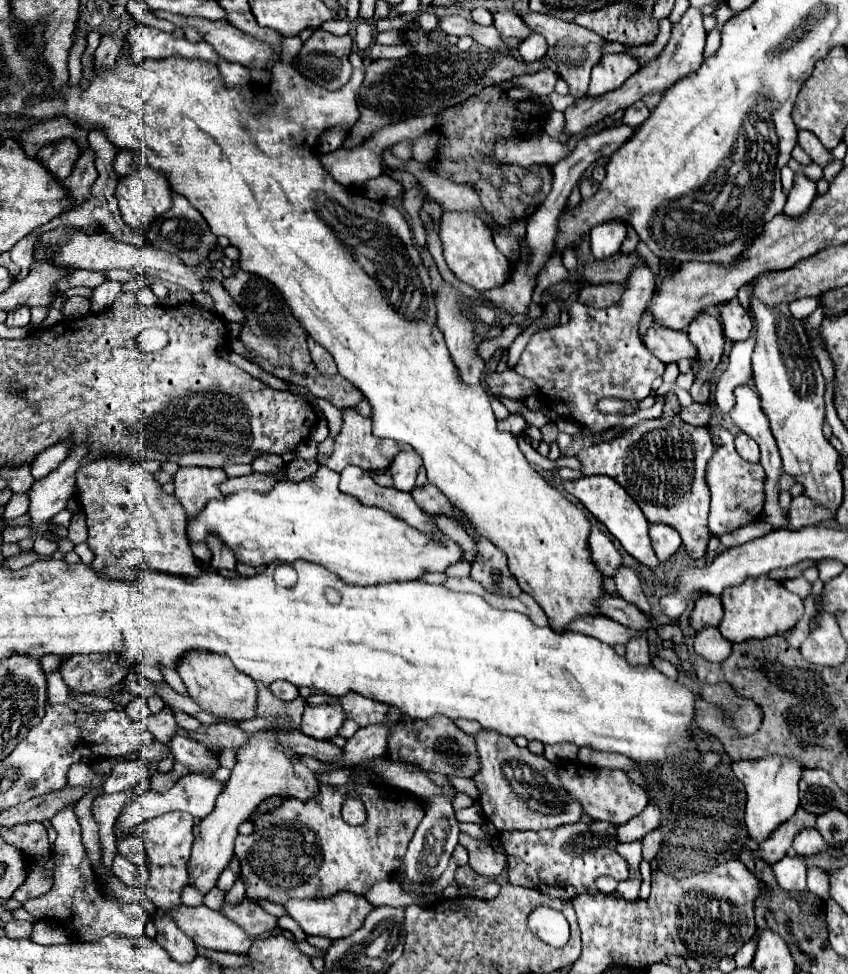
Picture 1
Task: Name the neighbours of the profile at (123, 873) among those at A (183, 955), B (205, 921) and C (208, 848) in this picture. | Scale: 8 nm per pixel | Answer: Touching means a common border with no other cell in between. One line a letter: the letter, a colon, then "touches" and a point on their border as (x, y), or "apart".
A: touches (148, 876)
B: apart
C: apart

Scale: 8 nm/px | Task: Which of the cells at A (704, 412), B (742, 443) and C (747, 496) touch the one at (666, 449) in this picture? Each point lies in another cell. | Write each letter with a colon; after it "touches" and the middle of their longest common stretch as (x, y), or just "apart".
A: touches (687, 422)
B: apart
C: touches (707, 480)

